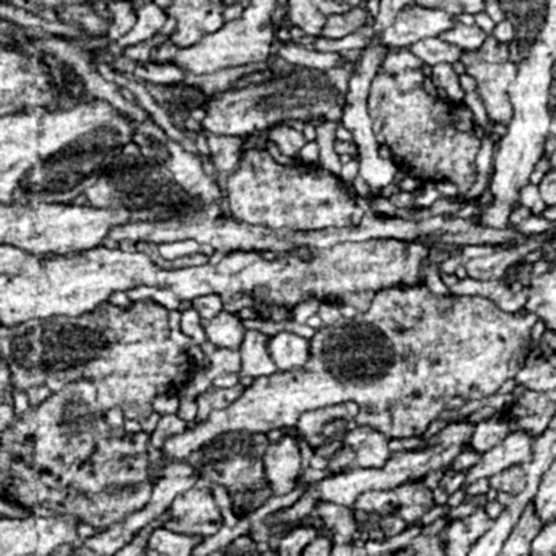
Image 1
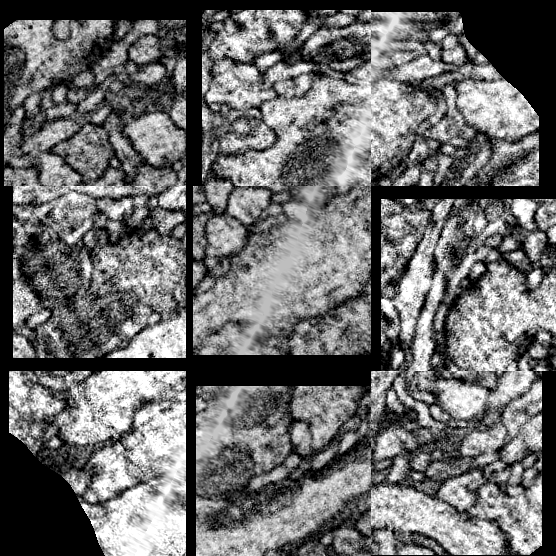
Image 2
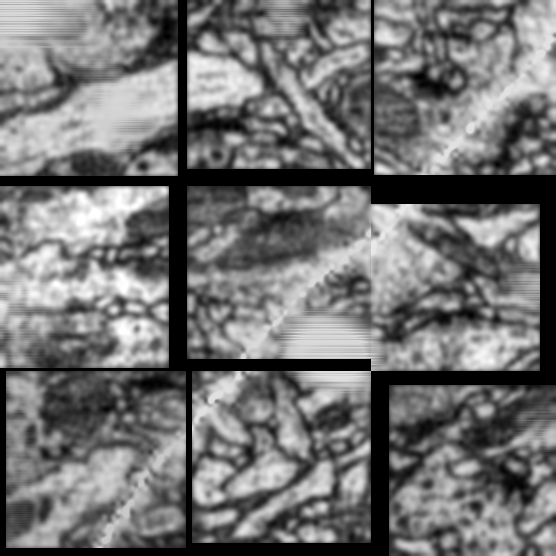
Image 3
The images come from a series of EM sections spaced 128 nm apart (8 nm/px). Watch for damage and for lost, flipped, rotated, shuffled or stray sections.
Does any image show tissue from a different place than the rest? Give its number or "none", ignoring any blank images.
none

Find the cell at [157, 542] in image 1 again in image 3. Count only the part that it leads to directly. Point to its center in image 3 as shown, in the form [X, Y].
[210, 522]

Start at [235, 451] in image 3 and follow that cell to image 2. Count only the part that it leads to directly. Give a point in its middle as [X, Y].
[108, 182]

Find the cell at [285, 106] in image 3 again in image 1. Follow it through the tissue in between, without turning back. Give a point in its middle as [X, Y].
[290, 141]

